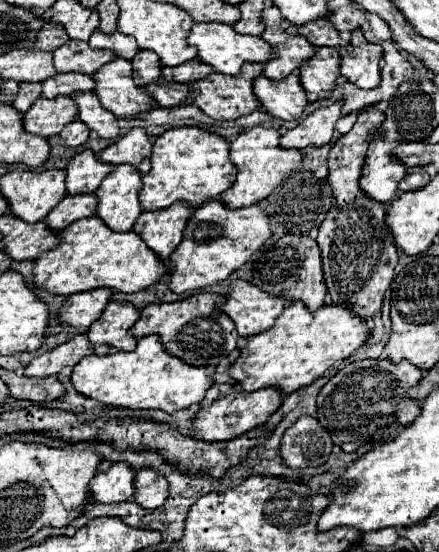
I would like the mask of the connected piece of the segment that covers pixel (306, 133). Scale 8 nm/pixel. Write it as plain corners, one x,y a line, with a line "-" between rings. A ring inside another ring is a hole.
343,99
335,101
329,107
313,111
297,127
293,127
291,131
285,131
279,145
285,149
305,149
307,145
329,143
335,131
335,121
341,115
341,107
343,107

